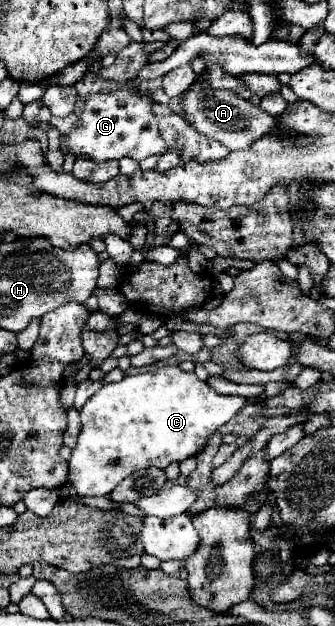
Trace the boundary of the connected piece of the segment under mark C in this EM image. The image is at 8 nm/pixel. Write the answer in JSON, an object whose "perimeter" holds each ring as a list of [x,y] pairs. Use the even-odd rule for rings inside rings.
{"perimeter":[[[162,366],[152,372],[142,372],[136,376],[124,376],[116,384],[102,386],[80,410],[80,434],[72,456],[68,460],[68,484],[80,496],[106,496],[116,488],[126,476],[142,468],[166,468],[172,462],[182,462],[196,456],[208,436],[226,424],[242,406],[248,404],[244,396],[222,396],[214,392],[206,382],[198,380],[194,372],[182,372],[178,366]]]}

